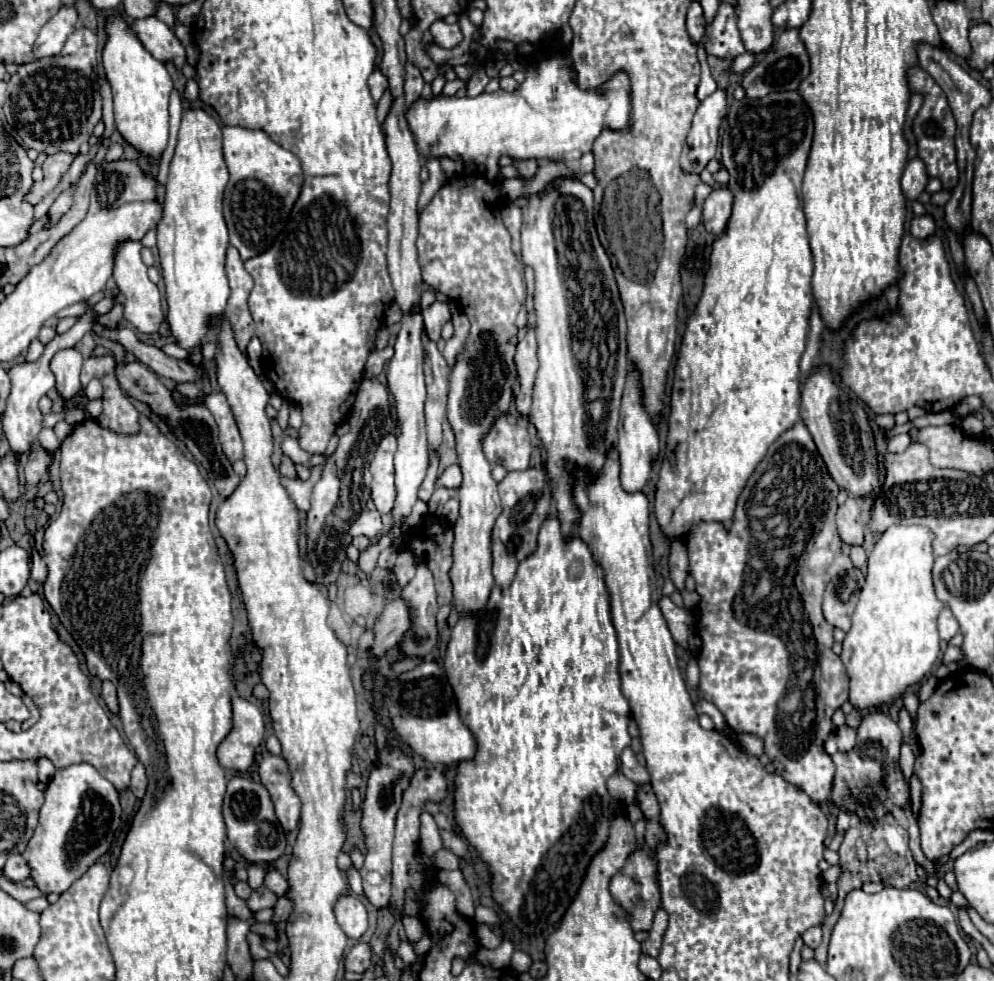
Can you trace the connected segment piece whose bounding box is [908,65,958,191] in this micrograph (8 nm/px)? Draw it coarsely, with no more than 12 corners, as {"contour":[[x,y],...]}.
{"contour":[[918,65],[910,89],[924,95],[914,119],[918,157],[944,189],[958,183],[950,109],[944,91]]}

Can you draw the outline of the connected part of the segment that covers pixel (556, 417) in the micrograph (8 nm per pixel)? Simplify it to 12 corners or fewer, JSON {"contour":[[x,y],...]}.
{"contour":[[578,179],[530,197],[532,411],[556,515],[564,459],[618,441],[626,319]]}

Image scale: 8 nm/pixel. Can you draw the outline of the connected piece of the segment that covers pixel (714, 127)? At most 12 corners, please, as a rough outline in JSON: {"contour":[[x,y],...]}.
{"contour":[[726,91],[700,105],[680,165],[700,173],[716,155]]}

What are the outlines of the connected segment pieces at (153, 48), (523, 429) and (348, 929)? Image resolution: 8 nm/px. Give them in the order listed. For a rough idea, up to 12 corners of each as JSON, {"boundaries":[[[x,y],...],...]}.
{"boundaries":[[[156,17],[132,27],[142,45],[162,63],[186,65],[184,47]],[[500,417],[482,445],[492,465],[528,469],[526,421]],[[340,897],[336,921],[348,937],[368,927],[366,907],[356,897]]]}

